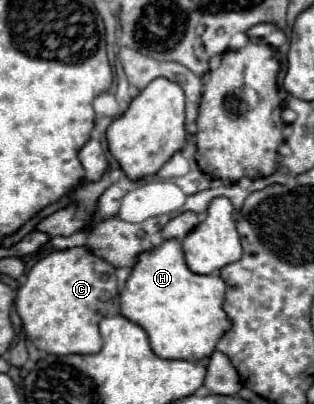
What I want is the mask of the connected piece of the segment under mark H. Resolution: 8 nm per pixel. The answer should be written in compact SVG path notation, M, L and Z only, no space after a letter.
M165 240L161 246L141 254L121 290L121 314L147 332L149 344L159 358L175 360L203 360L213 354L219 338L231 328L223 302L223 278L191 272L179 240Z

